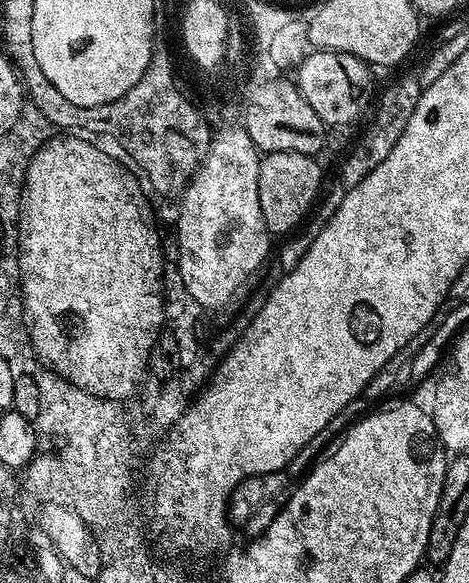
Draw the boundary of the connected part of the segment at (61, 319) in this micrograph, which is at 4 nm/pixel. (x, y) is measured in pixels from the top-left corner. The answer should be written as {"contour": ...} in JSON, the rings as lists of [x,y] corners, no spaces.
{"contour":[[[53,134],[41,145],[27,166],[17,220],[21,306],[27,308],[27,322],[33,324],[33,341],[37,352],[41,352],[43,362],[48,362],[51,370],[65,372],[68,380],[74,380],[75,386],[89,388],[89,392],[97,392],[100,396],[126,396],[129,388],[137,384],[141,368],[145,368],[145,352],[149,352],[149,344],[153,344],[153,332],[157,332],[157,324],[166,324],[166,317],[161,314],[159,290],[167,272],[167,261],[157,260],[157,247],[163,244],[163,236],[157,233],[157,220],[153,217],[153,208],[149,205],[148,198],[145,197],[146,189],[142,181],[137,181],[111,153],[104,152],[99,145],[92,144],[89,140],[92,139],[81,134]]]}

